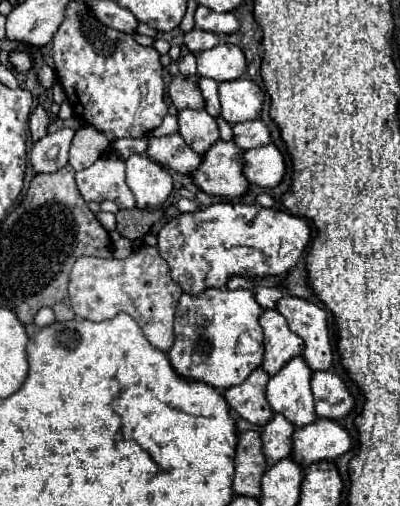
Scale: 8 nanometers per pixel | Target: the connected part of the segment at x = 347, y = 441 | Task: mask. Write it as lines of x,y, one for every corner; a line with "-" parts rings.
318,419
294,431
292,459
302,467
330,461
352,449
352,435
332,419

